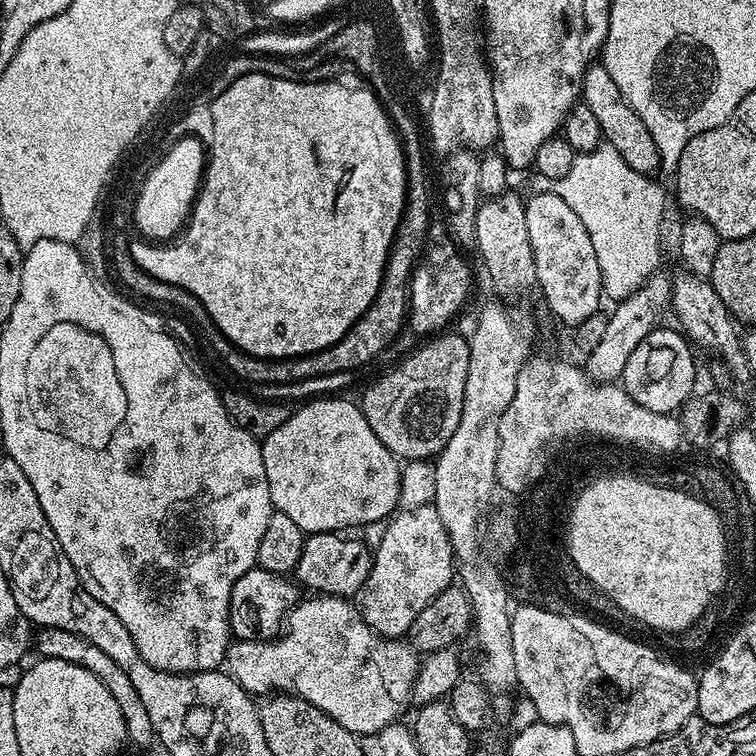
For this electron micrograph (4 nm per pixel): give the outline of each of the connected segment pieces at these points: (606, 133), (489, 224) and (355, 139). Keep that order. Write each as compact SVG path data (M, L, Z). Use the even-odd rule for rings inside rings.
M593 62L588 65L584 75L584 85L580 88L582 102L590 106L594 118L598 121L601 137L627 162L636 172L645 174L655 173L655 168L661 167L660 151L654 146L654 140L650 138L650 132L646 130L646 124L638 114L622 98L622 90L610 78L610 74L604 68L603 63Z
M503 192L497 196L489 196L483 201L476 215L475 251L480 251L480 260L492 279L492 288L500 298L506 296L524 296L528 291L537 287L536 267L534 266L534 250L530 250L530 234L526 227L526 210L524 200L511 192Z
M264 73L246 74L213 99L210 106L210 159L207 161L195 204L192 205L190 219L179 237L180 245L172 242L167 246L161 246L144 238L136 238L129 243L128 253L142 270L146 270L146 274L194 294L194 298L202 302L220 333L235 348L241 348L251 356L264 356L267 360L284 360L287 356L305 356L322 350L338 342L338 338L342 338L342 334L346 334L346 330L354 326L357 318L367 310L372 299L376 297L388 261L388 252L392 249L392 240L396 236L404 213L408 171L404 165L404 146L400 142L394 123L371 87L347 88L346 85L335 84L327 78L302 81L270 77Z

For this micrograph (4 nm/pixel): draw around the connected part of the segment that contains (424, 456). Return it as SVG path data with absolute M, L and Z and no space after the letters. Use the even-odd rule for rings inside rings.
M456 332L444 335L429 339L425 348L410 353L401 364L382 373L358 400L370 430L378 434L378 442L404 462L431 461L439 456L462 417L471 350L464 336Z

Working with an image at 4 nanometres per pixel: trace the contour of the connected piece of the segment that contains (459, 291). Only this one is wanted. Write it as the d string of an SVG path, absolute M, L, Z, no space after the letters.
M447 243L436 244L432 249L429 247L412 269L410 307L406 324L420 336L439 333L443 329L440 327L467 302L468 291L472 288L472 272L464 261L465 253L455 243Z

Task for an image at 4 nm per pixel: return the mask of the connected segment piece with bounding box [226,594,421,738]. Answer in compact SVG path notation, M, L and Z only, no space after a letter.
M316 594L313 600L301 599L288 613L286 627L270 640L236 640L229 643L226 671L253 697L267 694L297 696L308 704L318 706L338 726L363 738L381 732L401 719L400 711L412 700L412 687L421 657L411 643L400 638L378 635L360 614L351 599L342 596Z

